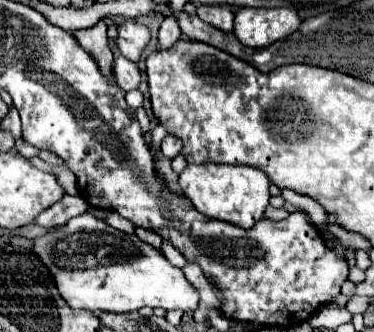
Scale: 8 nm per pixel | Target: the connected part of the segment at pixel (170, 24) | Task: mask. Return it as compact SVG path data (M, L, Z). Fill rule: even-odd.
M167 17L159 29L159 49L169 49L181 39L179 25L175 23L173 17Z

